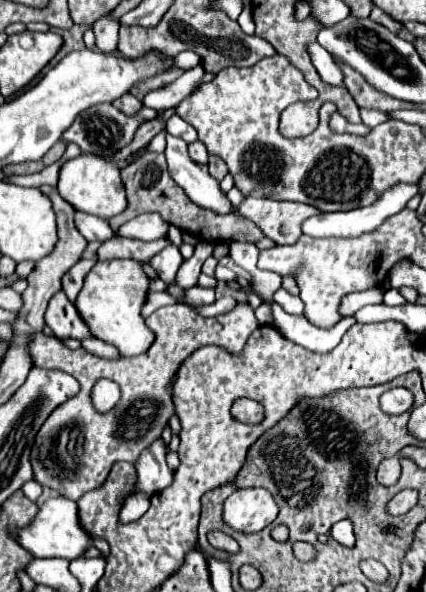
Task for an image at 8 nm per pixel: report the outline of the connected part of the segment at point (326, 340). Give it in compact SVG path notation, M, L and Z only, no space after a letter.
M278 303L272 305L272 309L274 309L274 327L286 339L294 341L310 351L316 351L316 353L332 351L340 343L342 335L348 331L348 327L354 323L354 317L346 317L332 329L318 329L306 317L286 313Z

